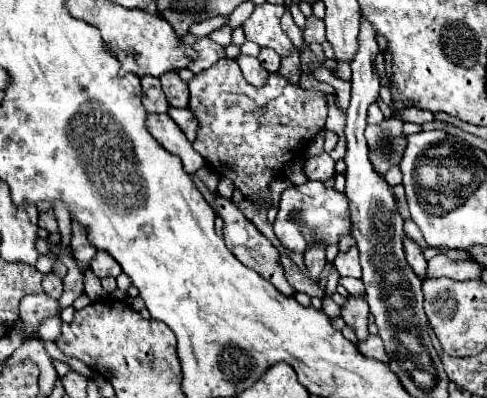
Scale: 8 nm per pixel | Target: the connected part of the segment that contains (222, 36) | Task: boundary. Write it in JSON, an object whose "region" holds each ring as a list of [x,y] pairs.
{"region":[[[223,26],[223,28],[215,30],[215,32],[211,32],[209,38],[215,40],[217,44],[221,44],[221,46],[229,46],[231,44],[231,34],[233,34],[233,30],[229,26]]]}

